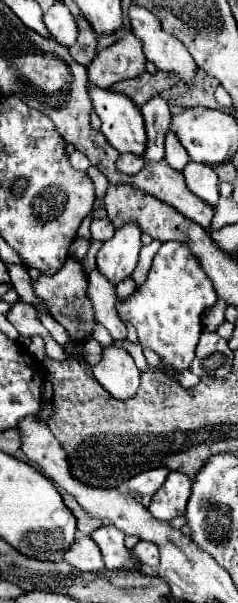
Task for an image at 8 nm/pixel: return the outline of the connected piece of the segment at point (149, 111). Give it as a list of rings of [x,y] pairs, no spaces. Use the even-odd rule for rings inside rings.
[[[155,95],[141,107],[141,113],[145,117],[145,129],[149,137],[145,159],[161,161],[165,155],[163,139],[171,123],[171,105],[163,95]]]

